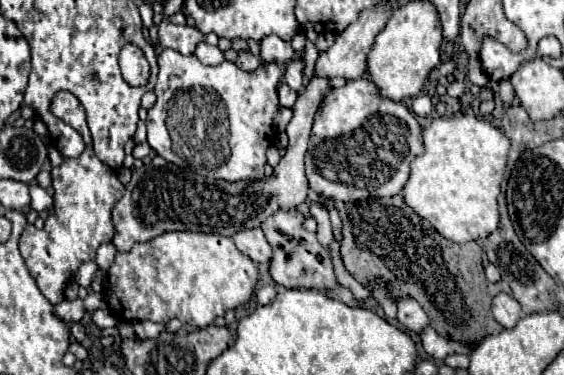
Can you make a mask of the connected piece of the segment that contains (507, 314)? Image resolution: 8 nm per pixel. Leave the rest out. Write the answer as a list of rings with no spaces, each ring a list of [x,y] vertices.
[[[499,293],[493,297],[491,311],[505,329],[515,327],[515,323],[521,319],[521,305],[507,293]]]

